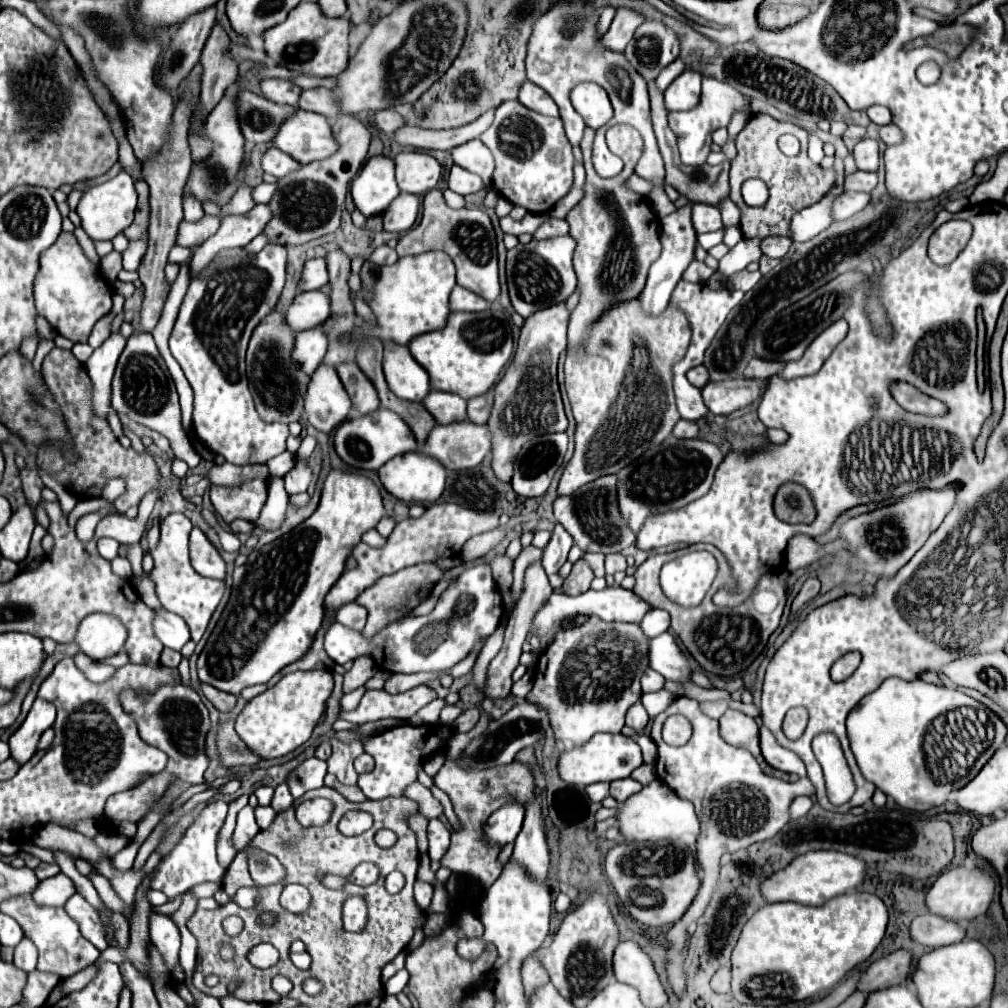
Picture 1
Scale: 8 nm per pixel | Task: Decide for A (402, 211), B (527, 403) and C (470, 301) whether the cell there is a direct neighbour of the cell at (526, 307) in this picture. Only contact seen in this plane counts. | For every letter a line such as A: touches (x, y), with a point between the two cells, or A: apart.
A: apart
B: touches (545, 308)
C: apart

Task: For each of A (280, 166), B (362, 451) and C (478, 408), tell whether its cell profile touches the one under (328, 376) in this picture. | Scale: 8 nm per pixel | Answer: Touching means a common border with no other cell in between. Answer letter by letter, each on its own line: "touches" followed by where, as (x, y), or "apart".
A: apart
B: touches (342, 421)
C: apart

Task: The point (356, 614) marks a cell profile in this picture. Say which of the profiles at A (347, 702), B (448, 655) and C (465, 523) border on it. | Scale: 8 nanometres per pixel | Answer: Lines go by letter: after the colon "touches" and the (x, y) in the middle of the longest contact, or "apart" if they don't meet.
A: apart
B: touches (347, 626)
C: touches (341, 606)

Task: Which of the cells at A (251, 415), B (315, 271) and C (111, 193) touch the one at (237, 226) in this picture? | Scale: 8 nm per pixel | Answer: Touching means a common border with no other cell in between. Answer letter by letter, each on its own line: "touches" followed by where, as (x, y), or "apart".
A: touches (213, 259)
B: apart
C: apart

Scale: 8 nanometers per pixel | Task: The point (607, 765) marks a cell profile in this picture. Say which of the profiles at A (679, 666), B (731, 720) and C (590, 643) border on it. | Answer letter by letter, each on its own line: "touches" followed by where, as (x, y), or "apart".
A: apart
B: apart
C: touches (591, 737)

